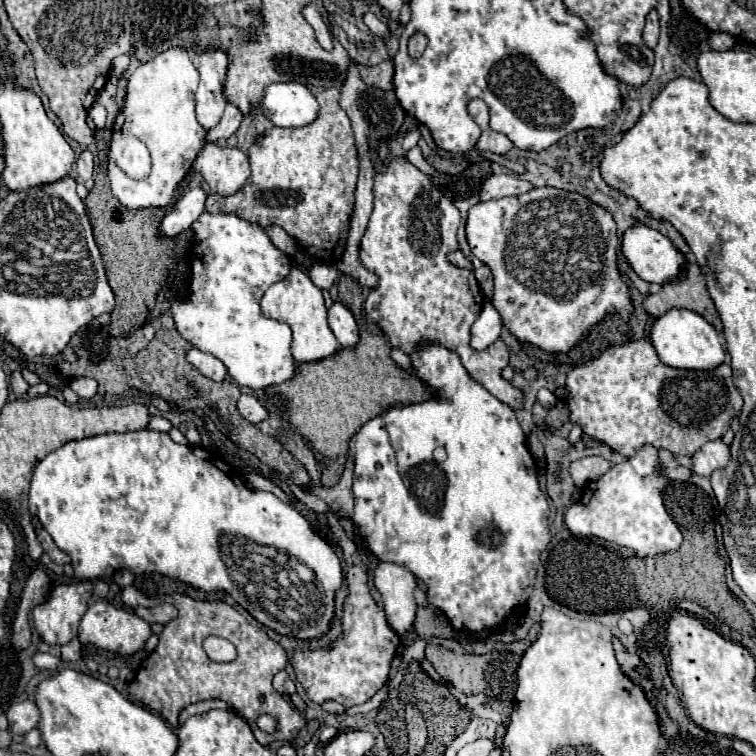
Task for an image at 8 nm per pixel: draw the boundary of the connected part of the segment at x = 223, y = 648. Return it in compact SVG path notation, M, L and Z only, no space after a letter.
M206 638L204 640L204 650L214 662L232 662L236 658L236 648L224 638L214 640L212 648L210 648L210 638Z

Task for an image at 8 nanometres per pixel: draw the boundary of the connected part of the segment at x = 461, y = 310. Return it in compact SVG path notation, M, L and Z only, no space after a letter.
M394 158L386 172L376 174L374 212L360 242L360 260L378 274L380 282L366 298L364 310L368 320L384 330L392 346L410 354L420 340L438 342L456 352L468 374L492 396L520 410L524 392L502 378L502 368L508 366L508 346L500 339L484 352L468 346L470 328L482 310L484 296L472 270L460 270L446 260L448 252L458 250L458 224L460 212L454 204L406 158Z

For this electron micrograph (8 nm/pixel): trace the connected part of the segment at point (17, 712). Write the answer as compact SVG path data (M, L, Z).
M24 700L24 702L12 704L8 708L6 716L8 716L8 722L10 722L10 730L14 734L20 734L20 736L24 736L32 728L36 728L38 722L40 722L40 710L38 710L34 700Z

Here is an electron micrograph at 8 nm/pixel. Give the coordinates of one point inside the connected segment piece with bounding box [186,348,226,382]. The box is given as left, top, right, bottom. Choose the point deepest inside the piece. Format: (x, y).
(206, 364)

